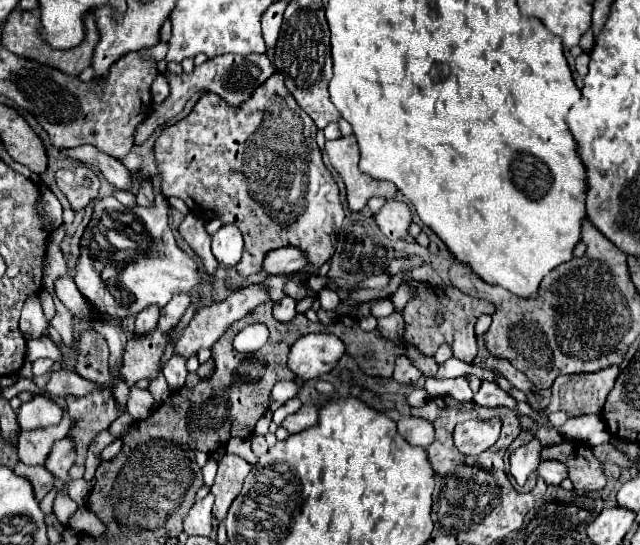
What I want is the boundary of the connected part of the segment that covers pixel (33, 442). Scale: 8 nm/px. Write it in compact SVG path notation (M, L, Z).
M64 411L64 417L62 417L62 423L56 425L56 427L48 427L42 431L42 429L36 429L32 431L20 432L20 439L18 439L18 457L24 465L44 465L54 441L58 439L64 439L70 431L70 417L68 413Z

